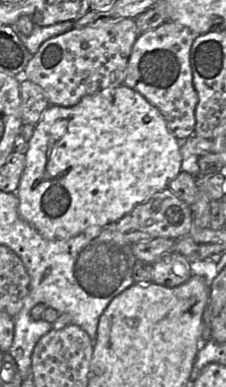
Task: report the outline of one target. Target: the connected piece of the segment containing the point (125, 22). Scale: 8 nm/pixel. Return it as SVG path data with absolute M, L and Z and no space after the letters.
M134 19L105 20L72 28L42 43L23 77L40 86L50 105L72 107L87 95L124 84L128 60L138 37Z

